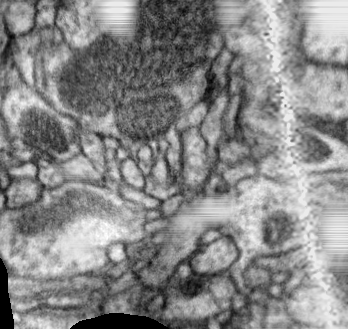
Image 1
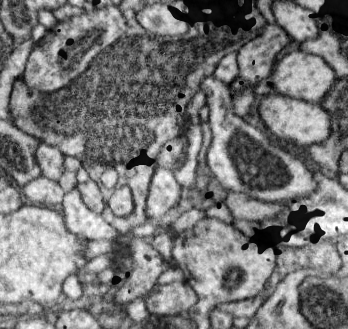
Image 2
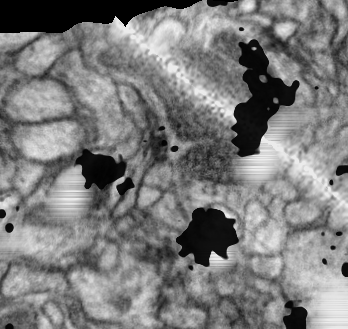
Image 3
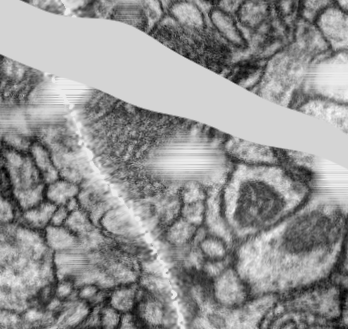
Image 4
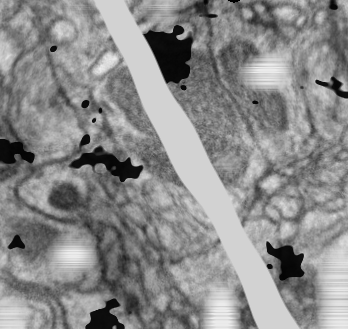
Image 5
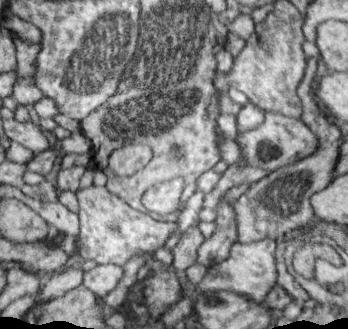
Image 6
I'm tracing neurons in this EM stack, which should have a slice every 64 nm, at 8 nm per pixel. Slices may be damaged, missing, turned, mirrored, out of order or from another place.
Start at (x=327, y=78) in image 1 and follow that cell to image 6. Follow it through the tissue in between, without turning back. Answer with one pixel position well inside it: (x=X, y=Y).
(x=347, y=98)

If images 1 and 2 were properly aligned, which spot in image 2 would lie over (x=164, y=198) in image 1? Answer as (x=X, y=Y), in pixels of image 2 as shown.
(x=120, y=228)

